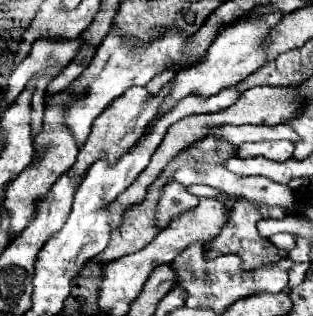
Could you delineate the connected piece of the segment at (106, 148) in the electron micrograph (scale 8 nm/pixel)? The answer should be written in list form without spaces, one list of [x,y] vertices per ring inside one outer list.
[[[172,82],[166,84],[160,90],[160,96],[150,98],[146,88],[134,86],[128,88],[118,100],[114,100],[96,120],[92,126],[92,132],[86,140],[86,144],[80,148],[78,160],[74,162],[74,166],[68,170],[70,176],[74,176],[74,180],[82,180],[82,176],[86,176],[86,168],[90,168],[90,164],[94,164],[94,160],[118,160],[118,156],[122,156],[122,152],[126,152],[126,148],[130,148],[130,144],[134,144],[134,140],[138,140],[138,136],[142,134],[142,128],[146,128],[146,124],[156,116],[164,96],[170,92]]]

